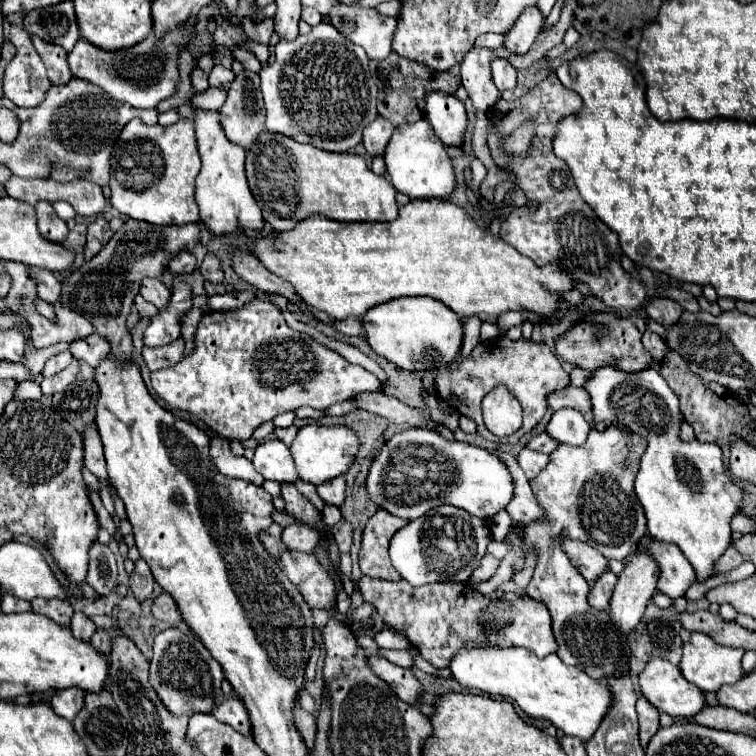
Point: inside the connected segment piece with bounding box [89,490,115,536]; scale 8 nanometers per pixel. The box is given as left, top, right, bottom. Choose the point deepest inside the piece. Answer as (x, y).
(105, 521)

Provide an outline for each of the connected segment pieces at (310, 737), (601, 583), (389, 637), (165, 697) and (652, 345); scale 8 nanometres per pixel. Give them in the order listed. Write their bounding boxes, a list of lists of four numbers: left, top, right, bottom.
[[293,708,317,748],[587,572,617,610],[373,630,411,650],[149,628,223,716],[643,330,665,362]]

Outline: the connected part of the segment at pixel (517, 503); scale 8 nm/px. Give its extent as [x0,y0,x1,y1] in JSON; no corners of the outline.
[493,450,543,524]

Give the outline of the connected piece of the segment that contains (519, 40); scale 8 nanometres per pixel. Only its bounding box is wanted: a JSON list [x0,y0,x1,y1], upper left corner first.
[505,6,545,54]

